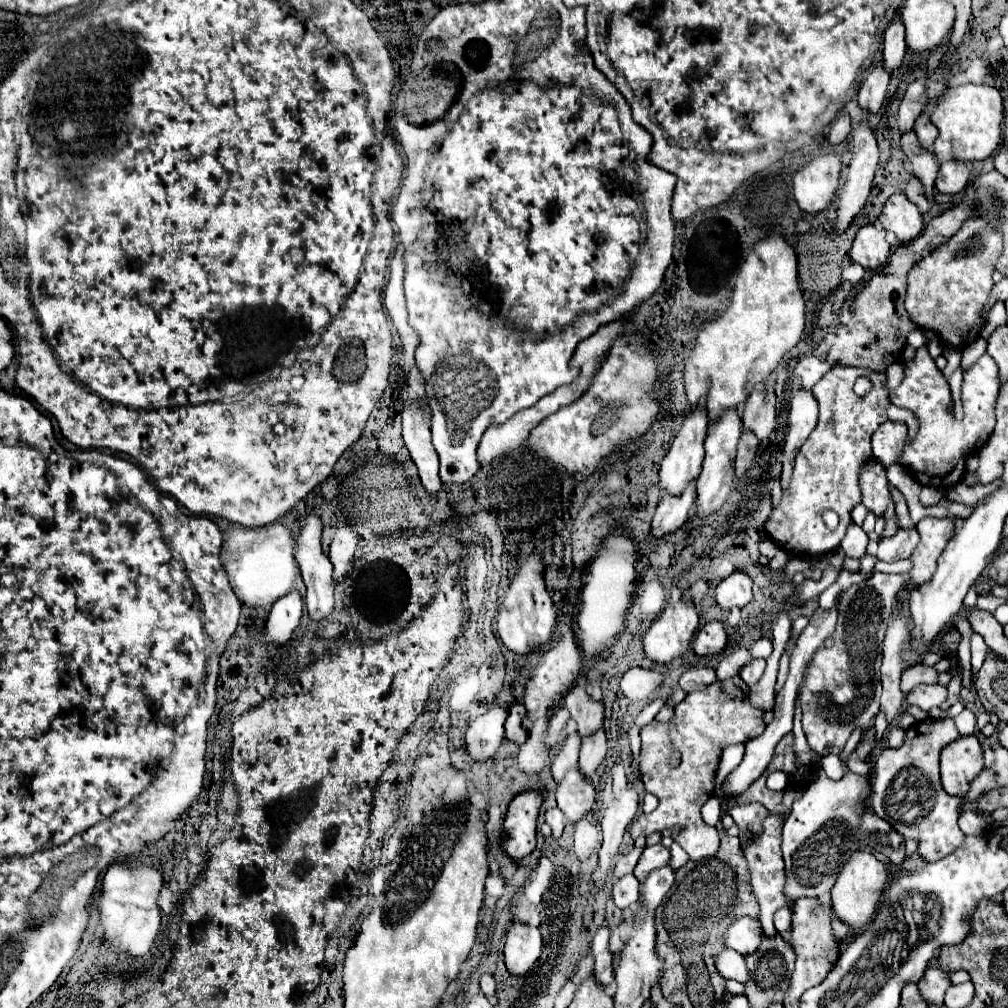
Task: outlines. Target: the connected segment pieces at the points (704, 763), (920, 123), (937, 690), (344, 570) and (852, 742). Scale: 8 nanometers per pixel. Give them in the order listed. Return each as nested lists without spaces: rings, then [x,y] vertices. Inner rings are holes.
[[[719,682],[707,686],[705,690],[691,692],[683,702],[679,702],[675,706],[673,722],[661,724],[653,720],[651,724],[643,726],[639,768],[645,790],[659,798],[659,806],[651,814],[635,818],[629,826],[629,834],[633,838],[649,836],[651,832],[661,832],[665,828],[681,824],[683,830],[675,834],[673,840],[689,854],[691,860],[711,858],[719,848],[719,836],[715,826],[707,826],[701,820],[699,810],[711,798],[715,786],[715,772],[719,766],[719,754],[729,744],[747,742],[751,738],[761,736],[763,730],[763,710],[753,708],[745,698],[725,698],[721,694]],[[675,750],[681,752],[681,764],[677,768],[671,768],[667,760]]]
[[[923,110],[923,114],[917,118],[917,122],[915,122],[915,134],[917,134],[917,138],[919,138],[919,142],[921,142],[921,146],[925,150],[933,148],[933,142],[937,138],[937,128],[929,120],[929,110]]]
[[[923,684],[913,688],[905,698],[911,706],[919,706],[921,710],[931,712],[947,700],[947,688],[941,684]]]
[[[339,526],[335,530],[331,548],[329,548],[329,560],[333,562],[333,578],[341,582],[351,570],[353,570],[353,554],[359,542],[359,534],[351,526]]]
[[[855,730],[853,732],[853,736],[847,740],[847,744],[845,744],[845,748],[843,748],[843,752],[839,754],[839,758],[841,758],[841,762],[843,762],[843,766],[847,764],[847,758],[851,756],[851,752],[857,748],[857,744],[861,742],[861,730]]]

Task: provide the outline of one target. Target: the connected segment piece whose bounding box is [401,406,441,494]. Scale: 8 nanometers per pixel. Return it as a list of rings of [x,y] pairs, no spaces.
[[[407,406],[401,410],[403,416],[403,440],[405,446],[411,452],[411,458],[419,470],[419,478],[429,494],[435,494],[441,490],[441,478],[439,478],[439,460],[437,452],[431,444],[431,432],[429,432],[429,410],[425,408],[423,414],[405,412]]]

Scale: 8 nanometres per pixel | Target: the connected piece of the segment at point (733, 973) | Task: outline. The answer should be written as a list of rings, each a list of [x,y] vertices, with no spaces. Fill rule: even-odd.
[[[725,948],[717,954],[715,968],[723,978],[733,978],[737,982],[747,982],[749,972],[745,970],[745,960],[739,952],[733,952],[731,948]]]

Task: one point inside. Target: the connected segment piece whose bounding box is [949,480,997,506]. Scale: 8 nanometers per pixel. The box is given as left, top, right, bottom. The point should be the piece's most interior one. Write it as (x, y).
(967, 495)

